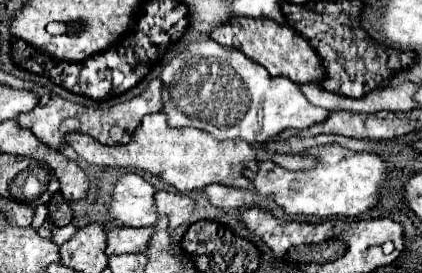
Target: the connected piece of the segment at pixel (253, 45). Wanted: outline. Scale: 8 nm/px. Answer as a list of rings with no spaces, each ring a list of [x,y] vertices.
[[[230,17],[226,23],[218,25],[210,37],[220,43],[220,45],[228,45],[232,49],[244,51],[244,55],[248,55],[250,59],[258,61],[260,65],[264,65],[268,69],[270,75],[282,75],[292,79],[294,83],[316,83],[324,77],[324,69],[322,63],[318,59],[318,55],[314,53],[314,49],[308,45],[308,41],[304,41],[304,37],[300,37],[294,29],[276,23],[276,21],[268,21],[266,17]]]

